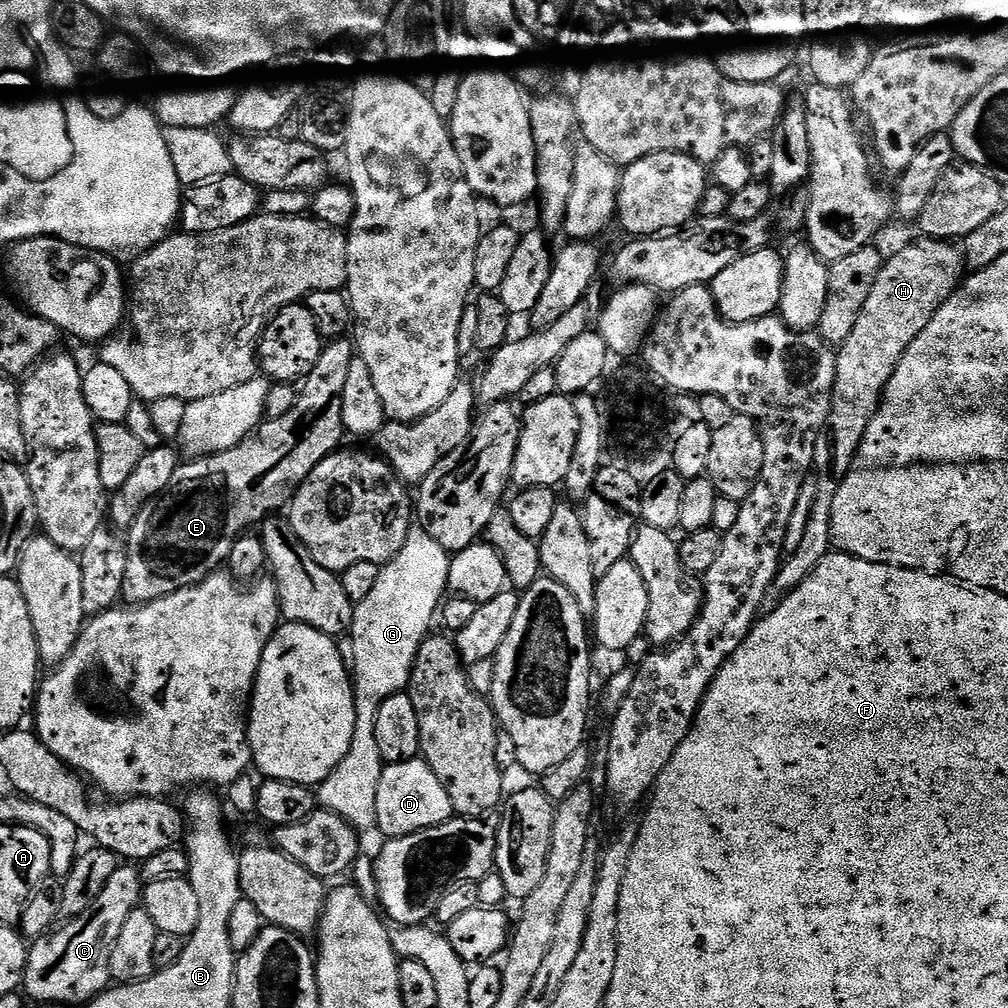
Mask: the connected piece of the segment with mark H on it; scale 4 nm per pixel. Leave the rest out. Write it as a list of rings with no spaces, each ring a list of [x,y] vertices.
[[[919,238],[913,244],[908,244],[905,248],[900,248],[891,257],[885,259],[884,268],[878,274],[878,278],[874,282],[874,290],[870,290],[870,298],[866,298],[866,306],[862,306],[862,314],[858,314],[858,323],[854,326],[854,330],[850,330],[850,338],[846,338],[846,342],[839,345],[836,354],[836,377],[834,378],[834,390],[832,391],[832,409],[830,410],[830,418],[828,426],[818,438],[818,446],[816,447],[815,471],[819,472],[837,472],[843,474],[851,470],[854,458],[858,454],[858,450],[862,446],[862,438],[866,434],[866,430],[870,426],[870,422],[874,418],[874,414],[880,405],[880,399],[884,397],[886,386],[890,382],[890,378],[894,374],[894,370],[898,370],[898,362],[902,362],[902,354],[906,354],[906,350],[910,350],[910,342],[914,342],[914,338],[918,338],[918,334],[922,334],[922,330],[926,330],[926,326],[930,326],[930,318],[934,318],[934,314],[938,314],[938,310],[945,302],[956,293],[956,289],[960,287],[966,276],[966,256],[963,251],[955,243],[946,240],[933,240],[931,238]]]

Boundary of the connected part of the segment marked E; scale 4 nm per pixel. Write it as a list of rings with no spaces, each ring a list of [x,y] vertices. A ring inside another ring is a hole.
[[[351,339],[328,340],[322,350],[322,358],[318,358],[318,366],[304,377],[294,406],[286,410],[282,418],[265,419],[251,436],[230,450],[181,463],[170,486],[148,501],[136,515],[131,528],[127,529],[128,557],[123,599],[129,605],[148,604],[166,594],[194,586],[212,575],[227,561],[230,550],[234,550],[234,542],[251,529],[248,528],[251,524],[259,525],[269,516],[279,513],[291,501],[310,470],[341,447],[340,439],[346,436],[342,422],[342,390],[353,359]]]

